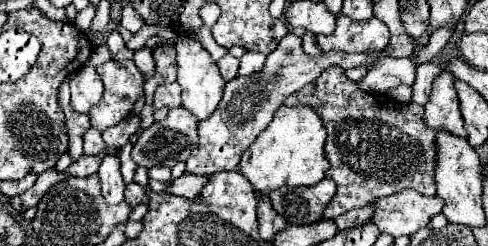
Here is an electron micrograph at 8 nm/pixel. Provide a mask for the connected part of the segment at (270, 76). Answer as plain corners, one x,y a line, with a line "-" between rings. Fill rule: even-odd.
287,33
277,49
267,55
267,61
261,71
247,75
247,77
235,77
225,85
225,93
221,103
217,105
217,111
205,121
199,123
199,143
193,149
193,153
187,159
187,173
193,175
213,175
217,171
229,171
235,169
241,161
241,155
251,147
251,143
257,139
261,129
269,125
273,119
273,113
283,105
283,101
317,79
327,67
339,65
343,69
351,67
367,67
373,69
373,65
381,59
389,57
387,51
363,51
363,53
345,53
345,51
329,51
321,53
317,57
311,57
303,53
301,41
295,33

